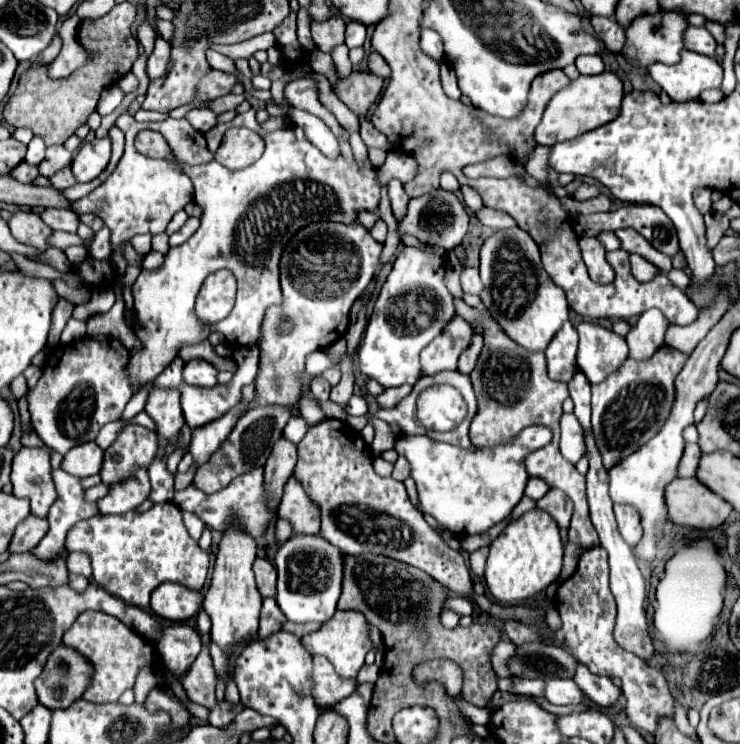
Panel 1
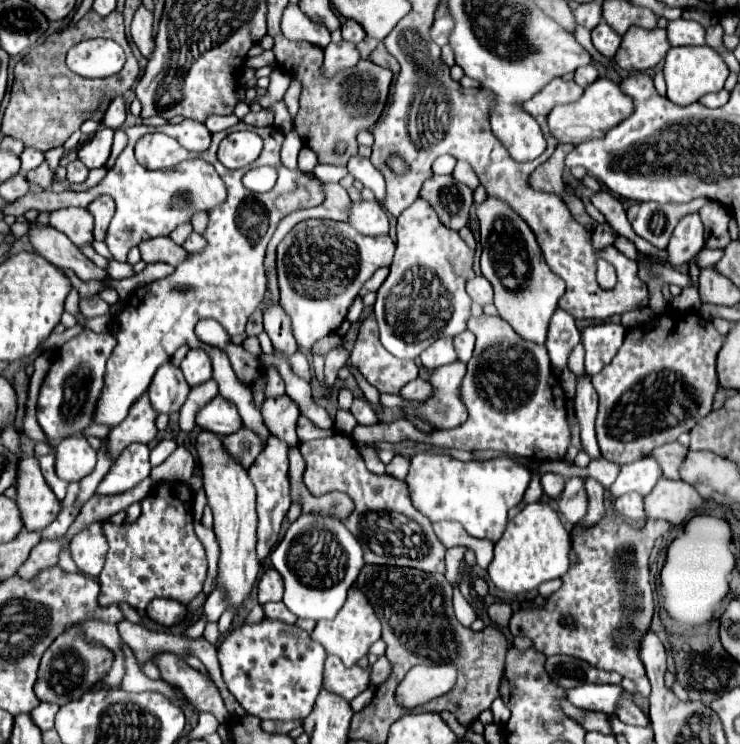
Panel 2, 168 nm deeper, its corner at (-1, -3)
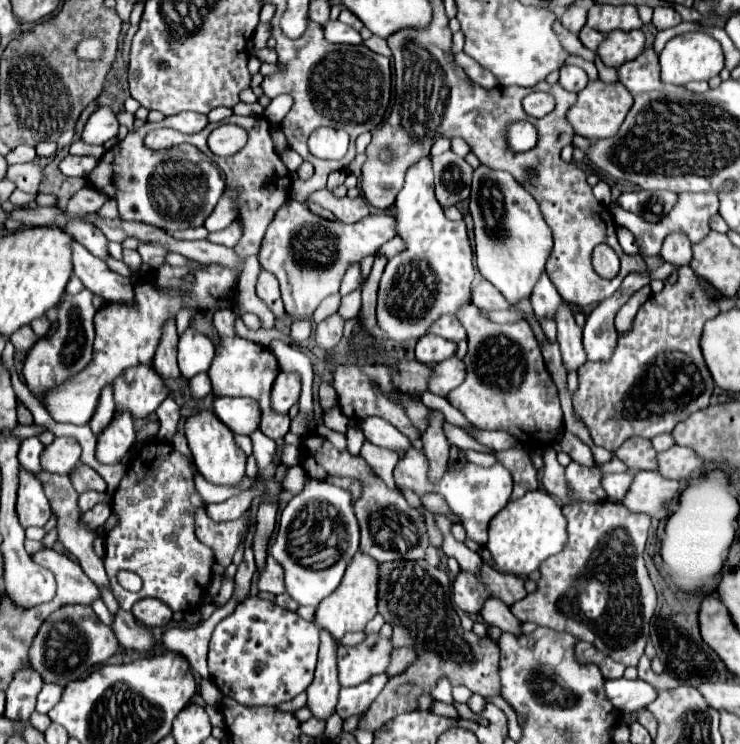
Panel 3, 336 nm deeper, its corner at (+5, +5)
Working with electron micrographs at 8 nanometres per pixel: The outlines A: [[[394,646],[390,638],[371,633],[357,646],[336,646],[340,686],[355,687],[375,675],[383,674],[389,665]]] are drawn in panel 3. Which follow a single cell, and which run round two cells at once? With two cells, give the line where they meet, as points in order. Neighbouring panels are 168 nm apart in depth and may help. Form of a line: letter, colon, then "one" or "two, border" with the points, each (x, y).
A: one

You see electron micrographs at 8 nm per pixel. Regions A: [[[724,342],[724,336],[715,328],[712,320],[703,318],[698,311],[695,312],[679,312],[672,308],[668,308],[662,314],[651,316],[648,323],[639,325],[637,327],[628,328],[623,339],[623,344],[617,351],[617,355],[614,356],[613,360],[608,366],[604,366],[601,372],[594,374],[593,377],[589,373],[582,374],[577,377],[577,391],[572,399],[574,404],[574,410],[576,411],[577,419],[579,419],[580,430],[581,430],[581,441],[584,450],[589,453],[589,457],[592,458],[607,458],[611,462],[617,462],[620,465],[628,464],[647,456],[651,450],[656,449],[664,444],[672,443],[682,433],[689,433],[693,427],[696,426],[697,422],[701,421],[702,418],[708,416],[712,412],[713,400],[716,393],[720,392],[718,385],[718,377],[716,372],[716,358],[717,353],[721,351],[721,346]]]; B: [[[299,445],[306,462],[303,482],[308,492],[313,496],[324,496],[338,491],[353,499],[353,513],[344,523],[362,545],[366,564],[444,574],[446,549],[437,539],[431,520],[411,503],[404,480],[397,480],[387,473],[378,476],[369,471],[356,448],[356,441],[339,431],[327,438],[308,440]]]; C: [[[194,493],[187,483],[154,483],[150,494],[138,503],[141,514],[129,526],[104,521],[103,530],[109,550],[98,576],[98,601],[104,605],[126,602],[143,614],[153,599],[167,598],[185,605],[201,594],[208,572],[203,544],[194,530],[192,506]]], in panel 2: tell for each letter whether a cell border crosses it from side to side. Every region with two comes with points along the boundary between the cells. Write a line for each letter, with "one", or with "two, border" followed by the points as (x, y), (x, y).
A: two, border (592, 377), (591, 383), (597, 395), (594, 432), (602, 456)
B: one
C: one

